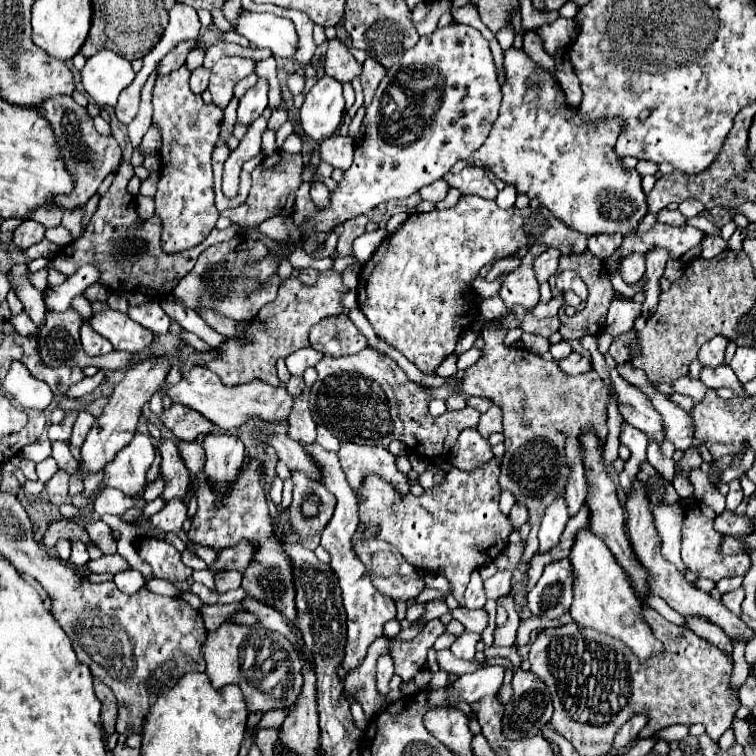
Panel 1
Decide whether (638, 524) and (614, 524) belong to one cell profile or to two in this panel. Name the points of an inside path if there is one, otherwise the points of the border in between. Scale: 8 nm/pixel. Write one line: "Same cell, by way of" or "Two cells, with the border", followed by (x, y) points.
Two cells, with the border (624, 506), (626, 528), (631, 547), (633, 548), (636, 560), (646, 571), (650, 590)

